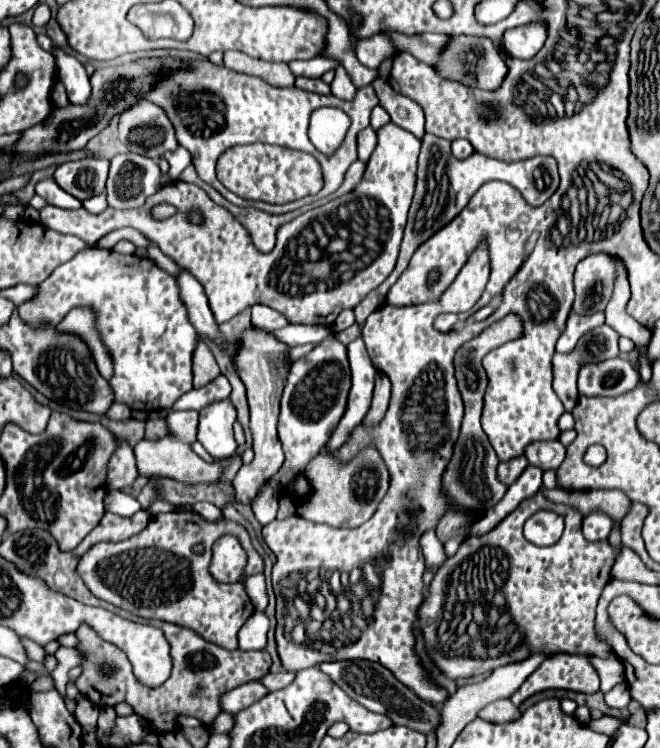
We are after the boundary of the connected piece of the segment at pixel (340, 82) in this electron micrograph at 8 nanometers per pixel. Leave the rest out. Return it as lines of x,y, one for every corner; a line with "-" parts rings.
337,68
335,70
335,78
331,82
331,92
337,96
337,98
343,98
343,100
351,100
356,94
357,88
351,80
351,76
347,74
345,68

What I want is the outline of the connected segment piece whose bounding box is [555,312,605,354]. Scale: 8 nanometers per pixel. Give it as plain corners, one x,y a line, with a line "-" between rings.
571,312
569,320
567,320
567,328
561,334
559,342
555,346
555,350
560,353
571,352
575,348
580,337
587,333
590,329
598,327
605,323
604,312
598,312
592,315
579,315

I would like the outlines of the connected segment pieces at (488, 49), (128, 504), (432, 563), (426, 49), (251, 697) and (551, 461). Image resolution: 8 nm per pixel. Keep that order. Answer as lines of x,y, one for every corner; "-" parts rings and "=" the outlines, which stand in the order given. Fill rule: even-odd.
453,36
451,44
443,52
437,72
447,80
455,80
455,82
461,82
461,84
467,84
473,88
495,90
503,82
503,78
507,74
507,66
503,62
501,52
493,46
491,40
475,38
475,36
=
109,490
105,510
113,512
113,514
119,514
119,516
133,516
135,512
141,510
141,506
133,496
129,496
121,490
=
433,530
425,532
421,538
421,548
423,548
423,556
425,556
425,566
429,570
437,570
447,562
447,552
443,548
443,542
437,538
437,534
=
391,32
389,34
395,44
397,44
397,50
403,52
411,52
415,54
419,60
427,62
429,66
435,66
439,54
443,52
449,36
443,36
443,34
421,34
421,36
403,36
403,34
397,34
397,32
=
249,682
249,684
243,684
231,692
227,692
223,696
223,710
227,712
241,712
245,708
249,708
251,704
259,702
263,696
267,696
269,690
261,684
261,682
=
559,440
533,442
525,448
525,458
529,460
529,464
535,464
543,470
559,468
565,458
565,446

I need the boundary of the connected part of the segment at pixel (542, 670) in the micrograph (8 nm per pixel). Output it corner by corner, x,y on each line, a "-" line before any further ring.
553,654
512,694
510,700
518,707
529,696
543,690
573,690
593,694
599,690
599,674
591,666
589,656

